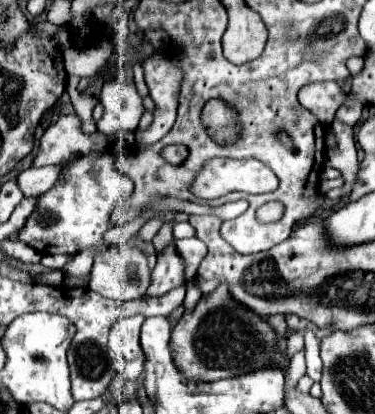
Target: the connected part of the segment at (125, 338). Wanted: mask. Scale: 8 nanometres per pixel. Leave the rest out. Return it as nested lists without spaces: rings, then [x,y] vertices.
[[[127,317],[119,319],[113,329],[111,329],[111,349],[119,355],[125,357],[125,361],[133,361],[135,357],[141,355],[141,345],[139,345],[139,329],[145,317]]]

